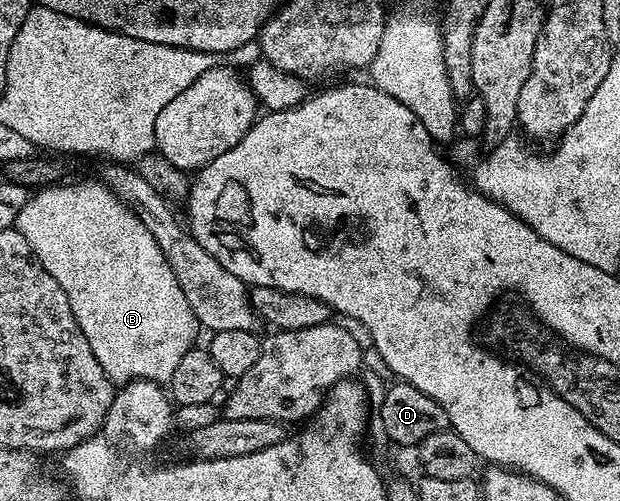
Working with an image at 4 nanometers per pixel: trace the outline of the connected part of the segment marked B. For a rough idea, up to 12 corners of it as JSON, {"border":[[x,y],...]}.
{"border":[[97,179],[43,186],[18,233],[118,386],[172,378],[196,314]]}

